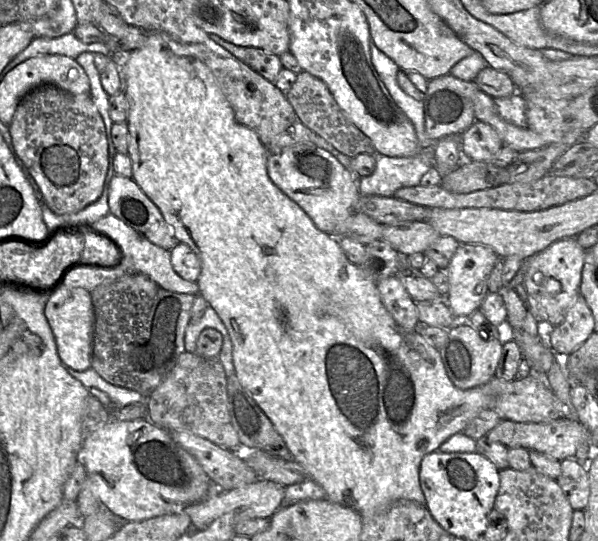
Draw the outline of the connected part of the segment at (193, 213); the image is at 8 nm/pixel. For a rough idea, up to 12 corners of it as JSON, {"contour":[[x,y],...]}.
{"contour":[[120,64],[132,179],[330,501],[494,410],[273,183],[211,70]]}

